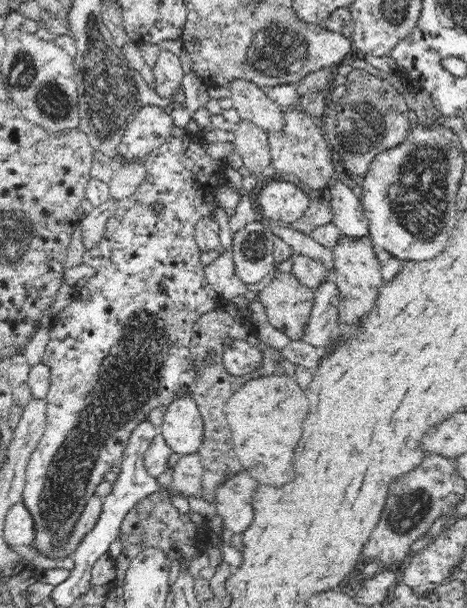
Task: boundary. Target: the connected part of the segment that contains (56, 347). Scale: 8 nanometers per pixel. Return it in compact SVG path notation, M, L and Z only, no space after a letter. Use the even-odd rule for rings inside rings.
M187 132L183 137L171 136L159 148L152 150L145 158L144 165L146 174L139 187L128 197L116 202L116 212L108 220L104 236L94 249L86 252L84 263L94 267L96 273L91 276L82 291L76 295L76 299L67 305L61 313L56 314L56 319L51 321L49 327L50 342L46 347L43 362L50 368L51 384L47 393L47 424L43 431L42 439L31 453L31 457L25 469L25 486L23 489L22 503L34 520L34 542L30 546L42 556L52 559L54 553L58 553L62 546L66 545L68 536L73 532L76 522L84 511L88 500L95 495L96 487L104 481L106 474L112 471L114 466L120 466L127 448L128 440L136 426L147 420L150 412L156 408L169 406L174 400L192 393L191 389L197 379L197 371L194 361L190 356L192 332L194 324L209 311L218 309L218 296L215 289L210 287L205 276L204 266L200 262L199 247L195 240L195 227L200 220L210 219L214 211L219 207L214 193L216 189L227 181L226 170L230 168L228 162L214 159L207 152L207 143L203 141L202 134ZM160 283L166 287L167 294L159 294Z

